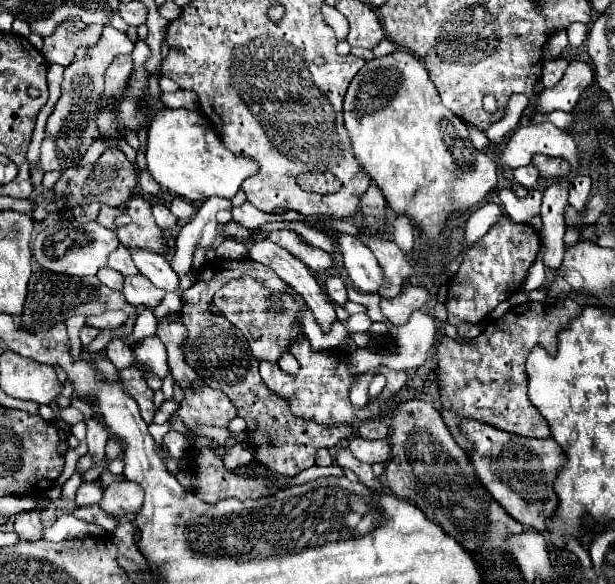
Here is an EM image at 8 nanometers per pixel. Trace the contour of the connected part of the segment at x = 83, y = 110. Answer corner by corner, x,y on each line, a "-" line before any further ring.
105,26
101,40
97,46
91,46
87,50
87,56
81,60
75,60
71,66
65,68
65,80
63,80
63,94
53,110
53,114
47,120
47,136
41,144
41,156
39,156
39,170
67,170
77,164
77,160
87,152
87,148
97,138
97,110
103,100
103,74
111,60
117,54
131,54
133,42
127,38
125,32
115,30
113,26

